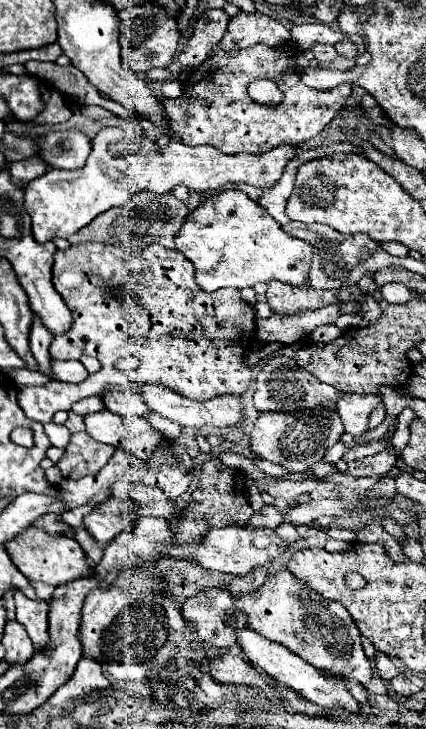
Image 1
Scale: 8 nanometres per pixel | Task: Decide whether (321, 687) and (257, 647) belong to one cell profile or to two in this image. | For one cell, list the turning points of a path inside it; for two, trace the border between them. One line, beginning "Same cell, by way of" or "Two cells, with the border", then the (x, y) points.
Same cell, by way of (289, 669)

